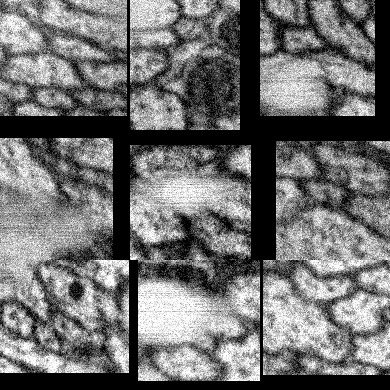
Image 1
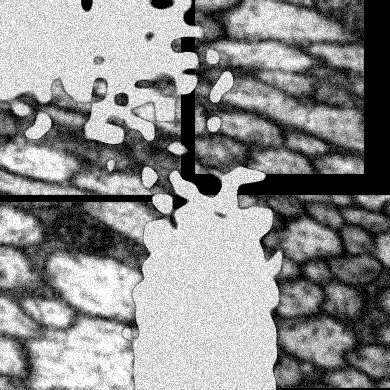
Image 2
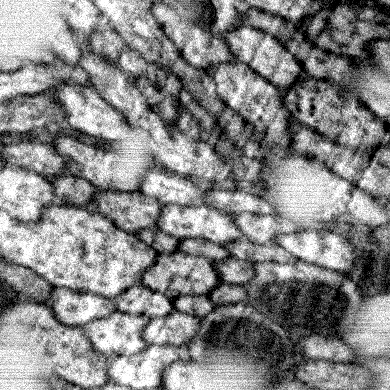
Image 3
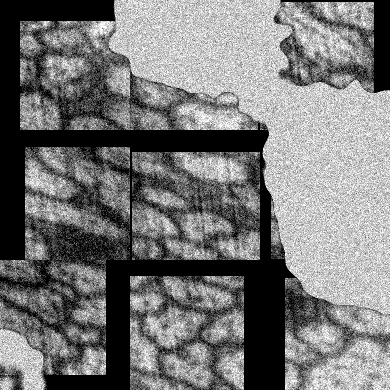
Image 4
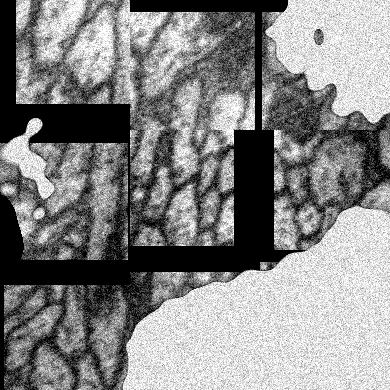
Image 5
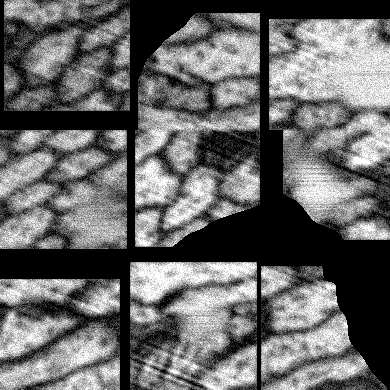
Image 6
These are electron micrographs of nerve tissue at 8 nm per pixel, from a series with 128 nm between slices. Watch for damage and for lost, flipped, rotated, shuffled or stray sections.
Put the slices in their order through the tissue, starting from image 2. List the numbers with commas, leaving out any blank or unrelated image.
2, 4, 5, 1, 3, 6

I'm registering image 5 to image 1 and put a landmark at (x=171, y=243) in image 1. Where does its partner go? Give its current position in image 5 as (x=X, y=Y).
(x=108, y=57)

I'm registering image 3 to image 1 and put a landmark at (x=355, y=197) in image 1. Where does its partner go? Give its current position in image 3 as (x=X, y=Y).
(x=80, y=186)

